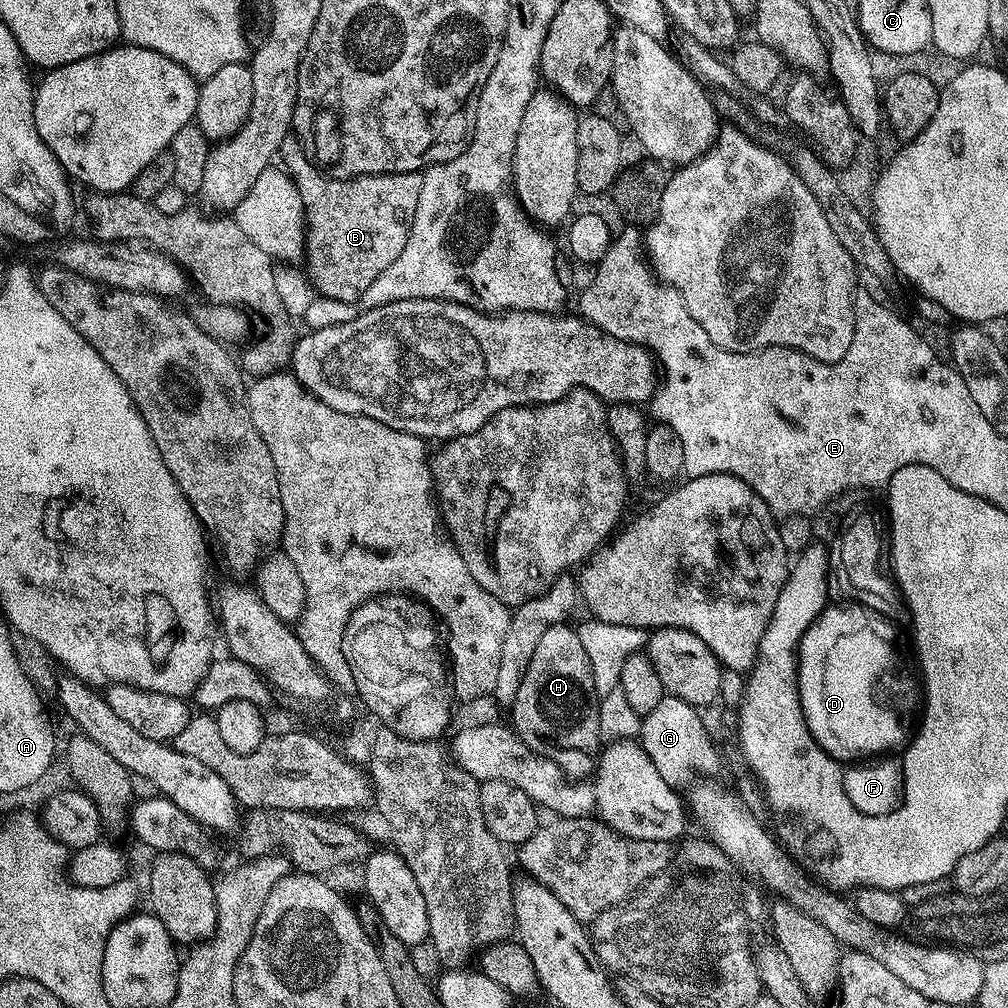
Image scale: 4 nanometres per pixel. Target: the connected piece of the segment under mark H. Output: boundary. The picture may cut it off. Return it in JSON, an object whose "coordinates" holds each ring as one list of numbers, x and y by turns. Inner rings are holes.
{"coordinates":[[567,623,555,624,553,628,546,630,546,634,542,634,542,639,534,650,534,658,530,658,530,666,526,666,522,686,518,686,518,694,510,706,510,724,520,741,530,746,532,752,556,764,568,780,584,782,595,773,602,751,600,696,596,693,590,659,586,656,577,629,568,627]]}

